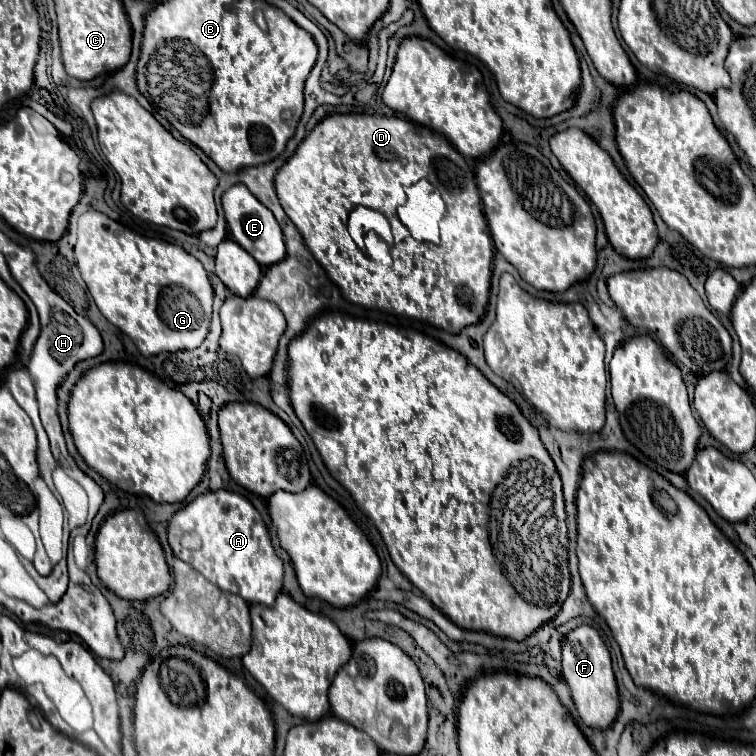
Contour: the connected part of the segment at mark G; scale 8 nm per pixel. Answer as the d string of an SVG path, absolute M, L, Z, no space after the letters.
M87 210L79 216L73 252L101 314L125 332L143 356L191 350L205 340L213 288L201 262L181 246L141 236L97 210Z

